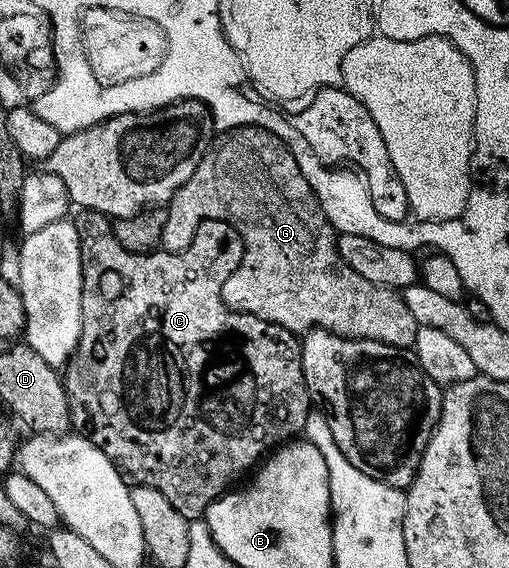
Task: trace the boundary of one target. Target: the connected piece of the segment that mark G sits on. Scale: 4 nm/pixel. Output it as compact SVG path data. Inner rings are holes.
M235 126L234 129L217 133L213 137L212 145L209 146L207 152L202 156L198 168L194 168L194 176L190 176L190 180L186 180L186 184L182 184L182 188L178 188L176 197L171 198L166 203L168 212L166 216L166 228L162 228L164 242L167 242L167 247L172 252L185 250L194 240L196 229L202 220L206 220L207 218L226 220L242 236L242 240L244 241L242 264L238 264L238 268L228 277L226 284L222 284L224 303L232 310L237 310L243 314L253 314L262 320L273 322L293 332L307 332L314 329L329 330L335 334L341 334L343 338L365 338L366 340L385 342L391 346L415 347L417 325L414 315L410 312L410 308L406 308L403 297L388 286L379 286L370 280L364 279L362 276L358 276L358 272L354 272L354 268L350 268L350 264L346 264L342 260L342 256L336 247L338 231L328 223L328 219L319 207L315 195L314 188L308 185L306 176L302 176L302 168L298 168L298 160L294 160L290 148L273 130L267 130L265 126Z

